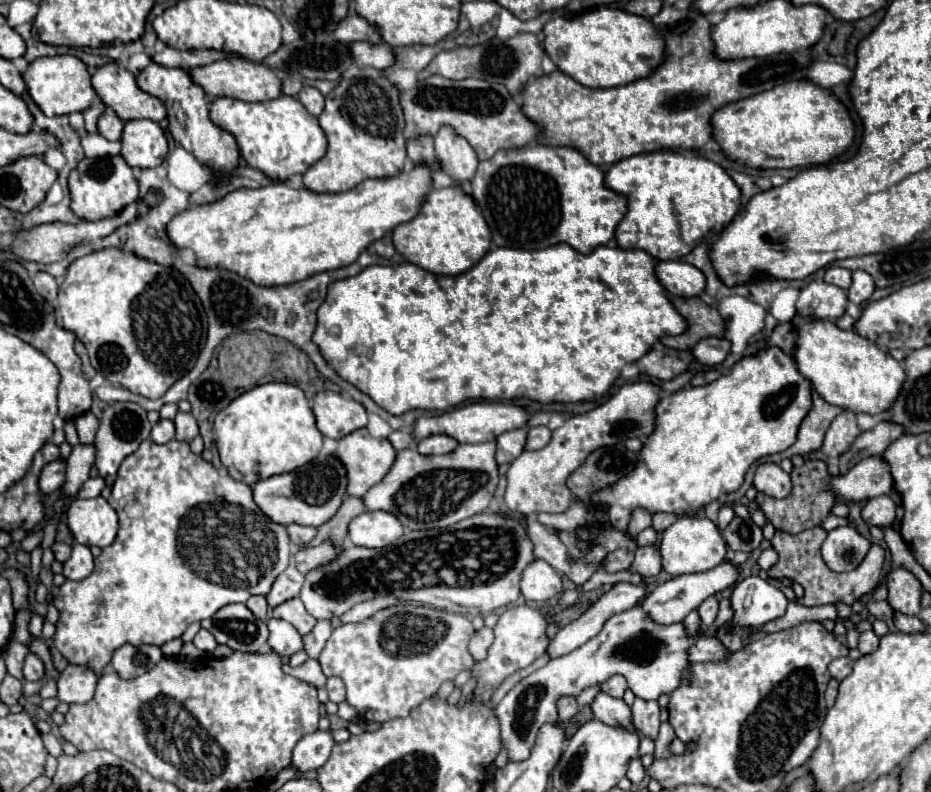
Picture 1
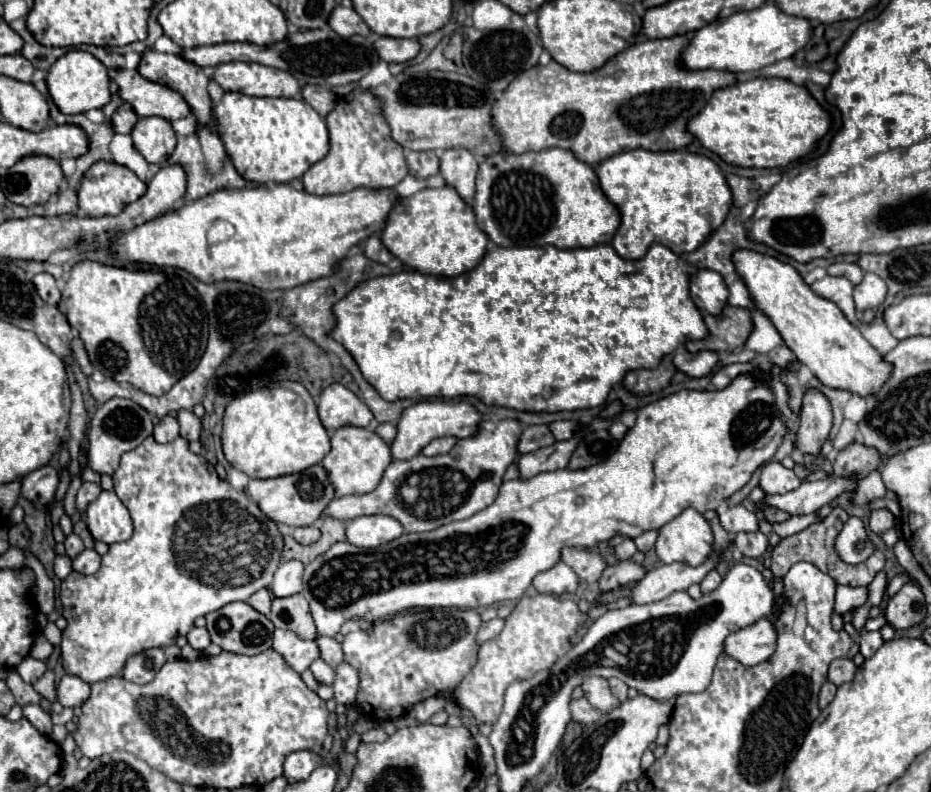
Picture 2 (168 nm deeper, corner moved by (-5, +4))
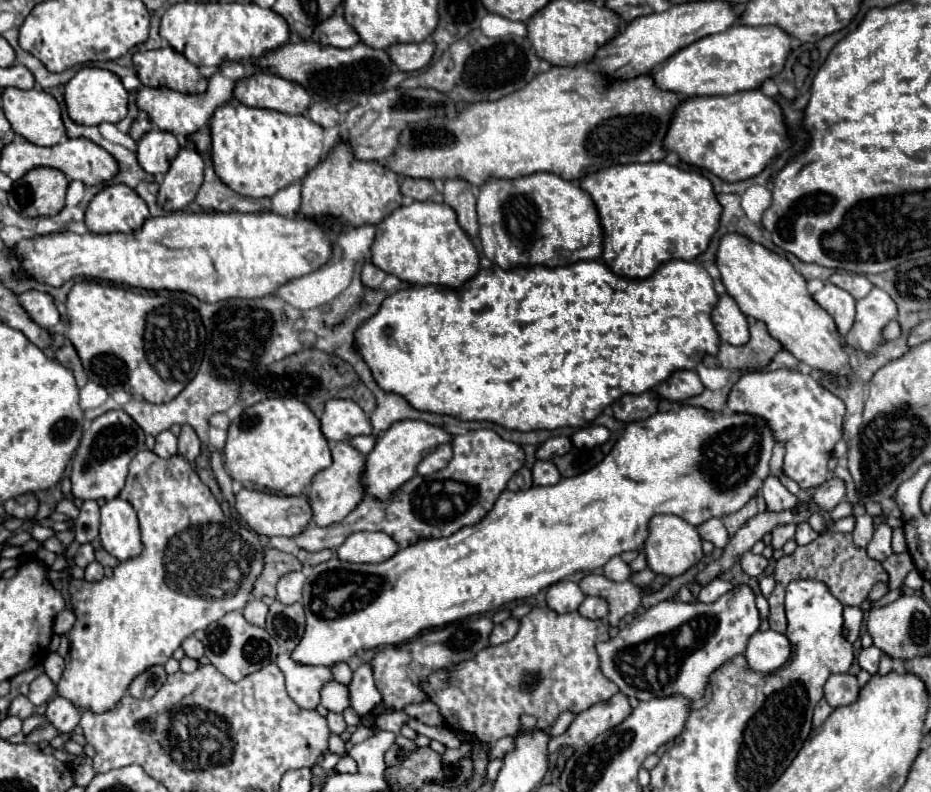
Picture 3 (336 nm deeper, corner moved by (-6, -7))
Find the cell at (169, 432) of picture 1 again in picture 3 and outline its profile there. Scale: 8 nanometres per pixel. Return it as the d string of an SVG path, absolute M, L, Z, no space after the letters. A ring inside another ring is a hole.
M163 431L157 435L157 443L155 443L155 449L153 449L155 455L167 459L167 457L173 457L177 453L177 437L171 433L171 431Z

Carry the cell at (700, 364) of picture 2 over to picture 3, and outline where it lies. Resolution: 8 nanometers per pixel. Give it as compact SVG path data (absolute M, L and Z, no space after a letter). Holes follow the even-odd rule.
M677 371L669 379L657 385L655 393L659 399L667 401L685 401L703 391L703 383L695 371Z

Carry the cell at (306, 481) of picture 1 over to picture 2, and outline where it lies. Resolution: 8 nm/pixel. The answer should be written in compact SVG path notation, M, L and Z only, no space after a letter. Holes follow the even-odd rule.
M314 464L308 470L298 474L286 474L278 478L266 478L266 480L250 480L246 492L268 518L290 526L314 524L324 514L330 500L334 498L334 486L326 474L326 468L322 468L320 464Z

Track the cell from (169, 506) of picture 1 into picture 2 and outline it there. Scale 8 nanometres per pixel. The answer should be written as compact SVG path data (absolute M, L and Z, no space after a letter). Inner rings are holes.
M148 436L138 448L126 452L120 460L120 468L114 472L114 492L118 494L118 498L122 500L122 504L128 508L132 522L134 522L134 534L130 540L122 542L122 544L110 544L108 552L102 556L102 566L96 574L84 576L78 572L70 572L70 576L66 580L62 580L60 586L60 602L62 602L62 614L68 620L66 630L62 632L62 666L68 674L80 676L82 680L94 684L100 680L106 680L110 676L118 676L126 658L132 654L138 654L146 648L154 648L154 646L170 646L176 642L178 634L186 636L192 628L194 628L194 620L198 616L206 616L214 610L220 610L222 606L230 604L230 602L244 602L248 600L254 592L258 592L260 588L268 588L272 584L272 576L276 572L276 568L282 562L282 534L276 526L274 520L270 520L254 502L252 498L244 492L244 490L236 490L232 484L228 484L228 480L220 480L214 466L198 456L192 454L188 448L186 438L176 438L174 442L168 444L160 444L156 442L152 436Z

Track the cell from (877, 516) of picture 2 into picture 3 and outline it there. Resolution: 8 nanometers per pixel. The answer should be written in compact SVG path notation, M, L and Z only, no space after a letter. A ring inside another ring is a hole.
M881 523L877 525L877 531L867 545L867 555L875 561L885 561L891 553L891 527L887 523Z

